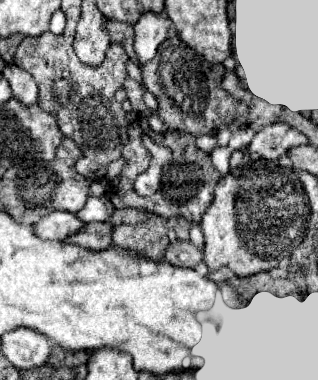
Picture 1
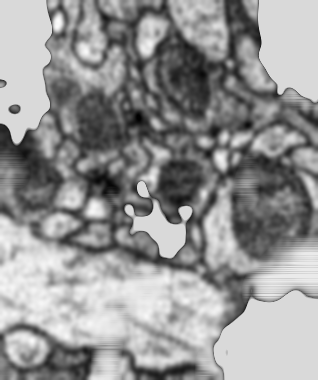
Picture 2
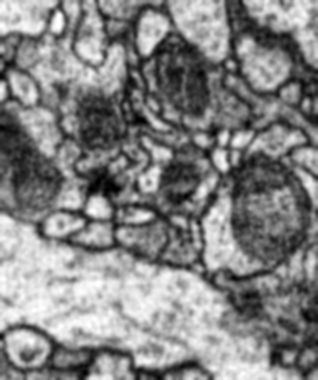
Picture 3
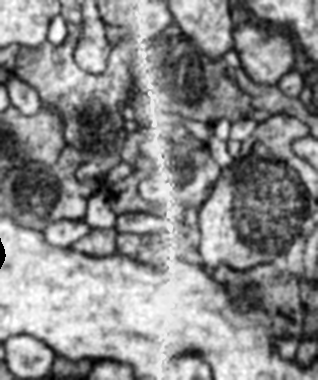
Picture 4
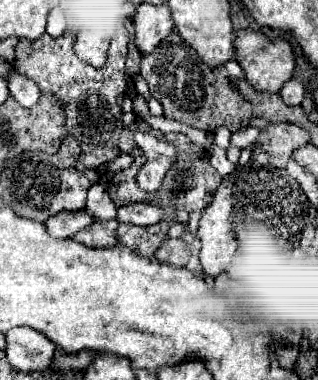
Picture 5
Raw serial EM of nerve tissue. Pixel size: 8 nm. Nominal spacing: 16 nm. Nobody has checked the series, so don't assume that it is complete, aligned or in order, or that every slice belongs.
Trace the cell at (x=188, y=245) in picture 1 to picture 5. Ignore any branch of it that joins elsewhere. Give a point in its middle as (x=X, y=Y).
(x=172, y=253)

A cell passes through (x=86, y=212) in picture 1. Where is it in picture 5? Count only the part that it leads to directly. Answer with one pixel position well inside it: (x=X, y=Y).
(x=99, y=206)

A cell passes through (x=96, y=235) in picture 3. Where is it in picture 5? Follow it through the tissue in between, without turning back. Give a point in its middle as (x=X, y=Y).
(x=101, y=234)

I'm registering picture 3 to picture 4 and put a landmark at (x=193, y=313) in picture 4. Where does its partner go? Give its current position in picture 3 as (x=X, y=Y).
(x=195, y=321)

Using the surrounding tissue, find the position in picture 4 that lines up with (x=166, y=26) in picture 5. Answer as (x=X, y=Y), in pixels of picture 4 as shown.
(x=164, y=18)

